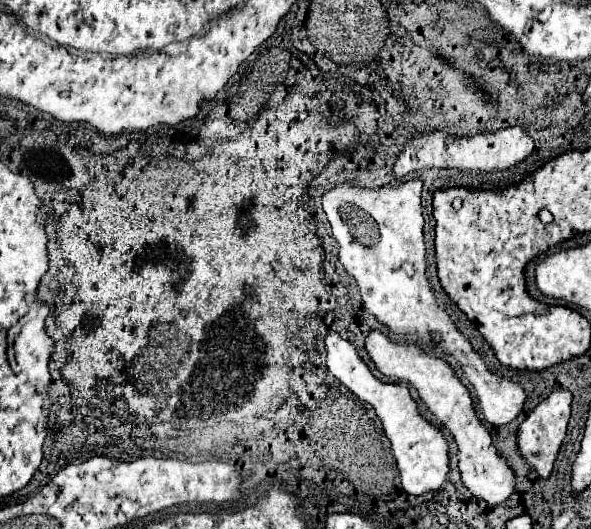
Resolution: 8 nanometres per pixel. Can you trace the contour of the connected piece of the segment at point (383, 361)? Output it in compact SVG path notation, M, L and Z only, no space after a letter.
M372 331L366 337L366 351L370 353L380 373L410 383L418 391L420 399L426 403L428 411L452 433L458 447L458 469L470 493L490 505L500 505L504 499L508 499L514 491L514 473L494 449L490 433L484 429L474 413L468 389L456 379L452 367L442 359L422 353L416 345L396 345L380 331Z

